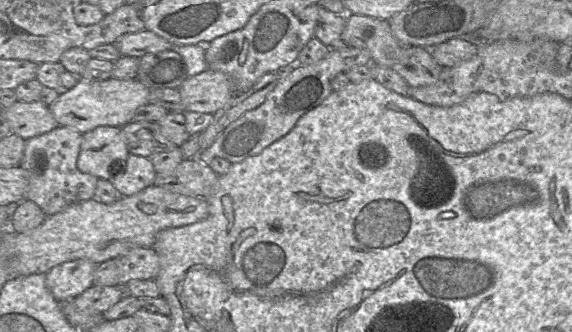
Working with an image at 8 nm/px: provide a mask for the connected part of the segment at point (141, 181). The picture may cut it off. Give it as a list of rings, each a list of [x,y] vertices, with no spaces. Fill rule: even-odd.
[[[129,153],[124,169],[109,179],[121,196],[132,196],[152,186],[157,172],[147,157]]]

